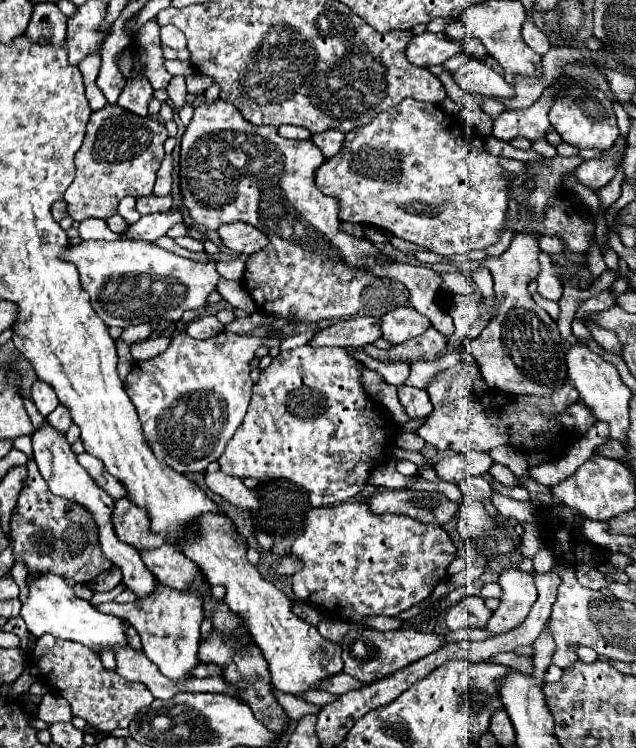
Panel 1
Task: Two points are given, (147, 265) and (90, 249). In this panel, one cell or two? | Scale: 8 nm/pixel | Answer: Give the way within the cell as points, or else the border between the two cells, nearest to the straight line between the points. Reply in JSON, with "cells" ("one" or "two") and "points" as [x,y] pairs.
{"cells":"one","points":[[131,266]]}

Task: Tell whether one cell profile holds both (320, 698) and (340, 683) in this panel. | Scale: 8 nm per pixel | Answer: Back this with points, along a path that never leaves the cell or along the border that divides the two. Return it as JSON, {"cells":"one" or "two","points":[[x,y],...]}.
{"cells":"two","points":[[319,688],[321,690],[330,692],[331,694],[338,695]]}

